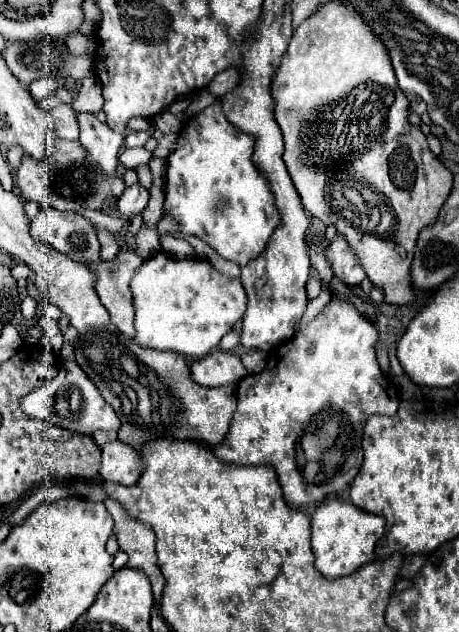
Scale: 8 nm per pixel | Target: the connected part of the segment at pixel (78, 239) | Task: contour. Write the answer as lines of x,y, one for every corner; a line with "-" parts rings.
41,208
31,220
31,234
55,250
69,254
73,260
85,264
99,260
95,226
81,214

